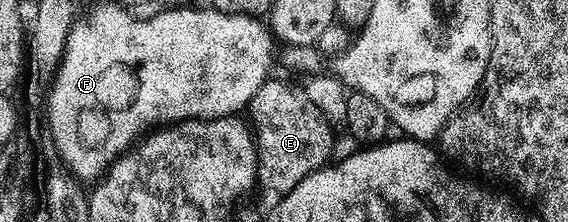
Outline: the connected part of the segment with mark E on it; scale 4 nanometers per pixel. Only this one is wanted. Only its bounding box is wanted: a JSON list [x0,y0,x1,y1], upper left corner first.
[246,81,334,196]

